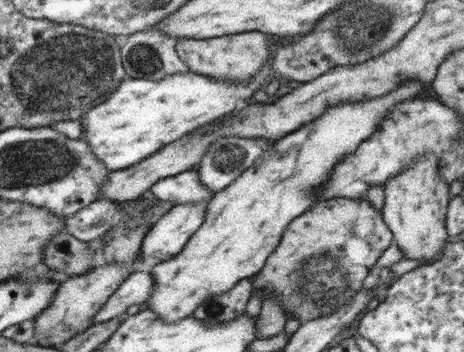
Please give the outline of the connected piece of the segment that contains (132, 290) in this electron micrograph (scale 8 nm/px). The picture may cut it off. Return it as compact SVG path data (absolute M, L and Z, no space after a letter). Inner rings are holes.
M142 269L129 274L110 295L102 309L98 310L91 325L113 319L116 315L125 313L125 309L131 305L147 302L153 289L154 279L149 270Z

